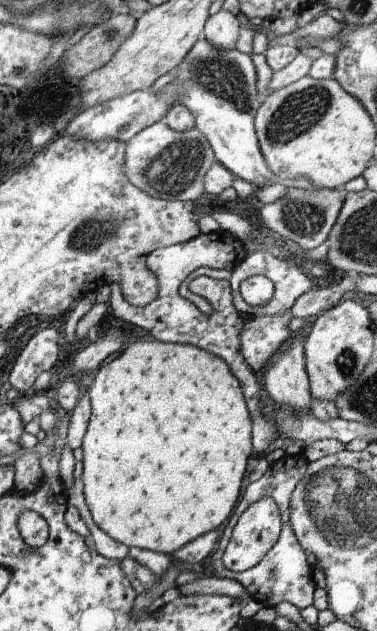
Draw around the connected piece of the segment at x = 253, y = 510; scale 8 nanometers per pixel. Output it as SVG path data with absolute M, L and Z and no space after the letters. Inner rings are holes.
M264 497L252 503L238 517L230 540L222 554L222 563L231 571L245 571L257 565L263 556L276 544L281 531L281 512L270 497Z

